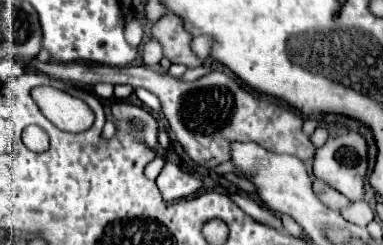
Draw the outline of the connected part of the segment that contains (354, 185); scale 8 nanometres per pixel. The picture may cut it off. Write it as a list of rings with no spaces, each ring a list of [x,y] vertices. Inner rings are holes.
[[[340,133],[330,135],[330,139],[316,149],[314,155],[314,177],[324,181],[326,185],[332,185],[336,191],[346,195],[352,201],[360,201],[364,197],[364,177],[366,177],[366,141],[358,133]]]

